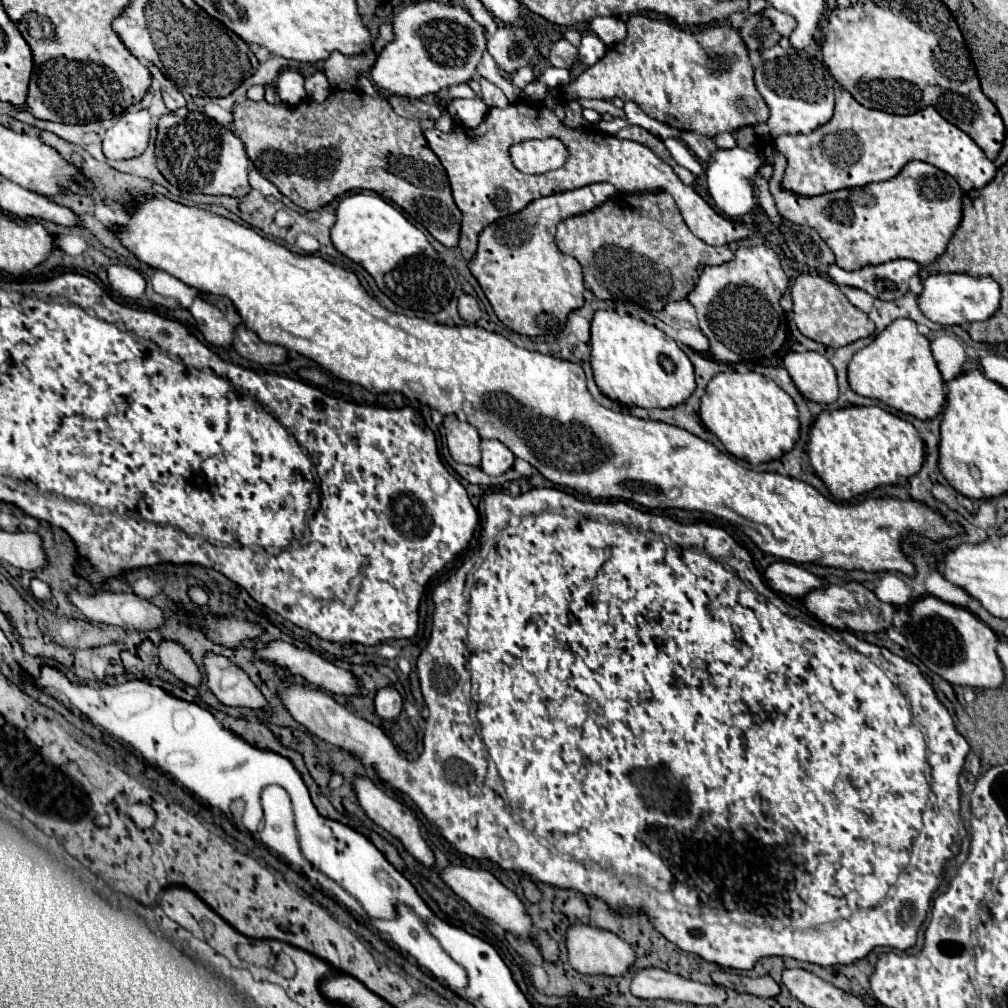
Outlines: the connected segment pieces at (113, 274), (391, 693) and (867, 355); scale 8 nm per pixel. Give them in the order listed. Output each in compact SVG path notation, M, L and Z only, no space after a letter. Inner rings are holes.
M113 264L109 266L107 272L109 272L109 284L115 292L127 298L139 298L145 292L145 278L137 270L125 264Z
M381 688L377 692L375 710L381 718L385 718L385 720L397 718L401 708L403 708L403 700L401 700L401 694L395 688Z
M899 318L889 324L873 344L853 356L849 362L849 386L861 396L875 398L919 420L935 418L945 404L945 380L933 360L929 340L917 330L917 322L909 318Z

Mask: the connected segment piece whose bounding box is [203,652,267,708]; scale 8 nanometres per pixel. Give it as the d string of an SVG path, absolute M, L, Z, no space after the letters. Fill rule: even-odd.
M205 652L203 668L207 672L209 690L227 706L265 708L265 698L251 678L229 658Z

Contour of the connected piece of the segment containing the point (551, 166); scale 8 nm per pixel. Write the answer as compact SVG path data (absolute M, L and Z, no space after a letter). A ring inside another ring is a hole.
M529 140L525 144L515 144L511 150L513 164L525 174L543 174L549 170L557 170L565 164L565 144L561 140Z

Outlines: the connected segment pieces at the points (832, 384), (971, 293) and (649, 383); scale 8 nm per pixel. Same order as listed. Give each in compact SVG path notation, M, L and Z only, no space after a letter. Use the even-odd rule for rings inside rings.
M789 352L783 366L793 378L797 390L813 402L831 404L839 396L833 364L819 352Z
M931 274L923 282L923 292L919 296L921 312L937 324L967 324L977 320L987 320L999 308L999 284L993 278L973 278L969 274Z
M597 310L591 320L589 346L599 390L625 406L673 408L685 402L695 390L693 364L677 342L669 342L659 328L629 314L621 316L615 310Z

